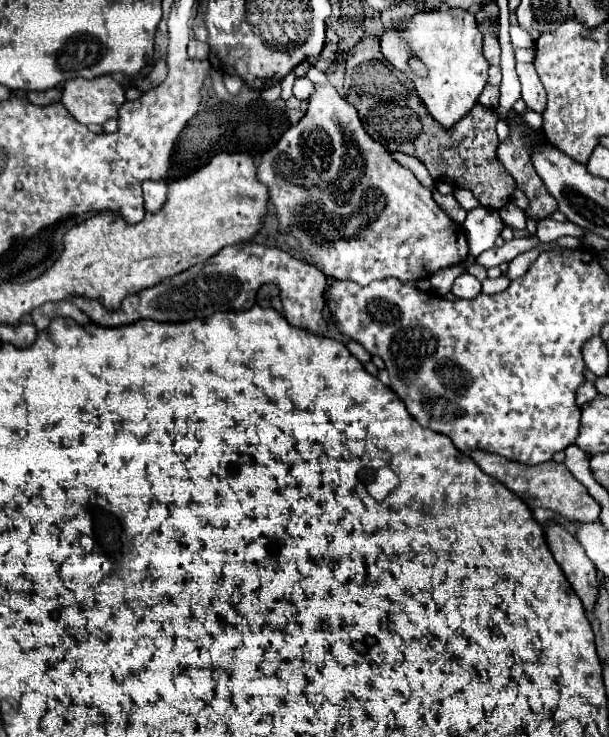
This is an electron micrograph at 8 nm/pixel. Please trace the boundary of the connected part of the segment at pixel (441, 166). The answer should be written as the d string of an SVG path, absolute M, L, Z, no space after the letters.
M378 35L362 37L346 55L344 93L346 101L356 107L368 135L386 149L402 151L420 159L436 181L448 181L454 187L472 191L474 197L488 209L502 209L510 201L516 183L496 157L496 111L476 103L470 113L466 113L454 127L450 127L450 131L446 131L436 119L426 115L426 107L422 107L422 101L418 95L414 95L410 79L386 63Z

